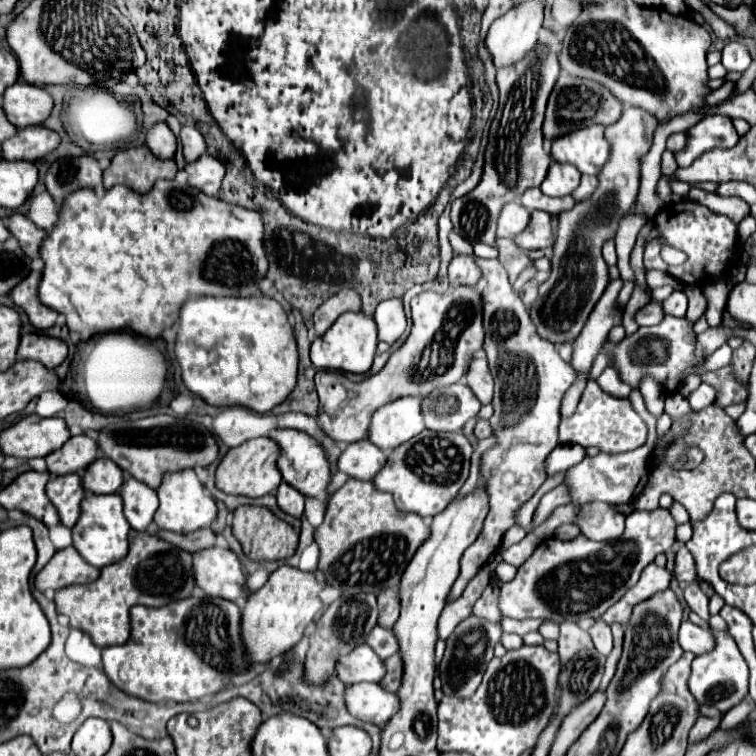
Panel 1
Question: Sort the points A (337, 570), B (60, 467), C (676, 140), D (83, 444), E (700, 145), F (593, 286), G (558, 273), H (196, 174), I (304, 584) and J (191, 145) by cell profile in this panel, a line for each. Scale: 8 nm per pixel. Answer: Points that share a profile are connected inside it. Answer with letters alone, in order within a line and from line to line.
A
B D
C
E
F G
H
I
J

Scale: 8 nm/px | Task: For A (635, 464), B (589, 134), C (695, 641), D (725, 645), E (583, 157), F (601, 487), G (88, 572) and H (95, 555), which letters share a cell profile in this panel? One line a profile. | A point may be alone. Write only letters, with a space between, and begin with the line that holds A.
A F
B E
C
D
G
H

